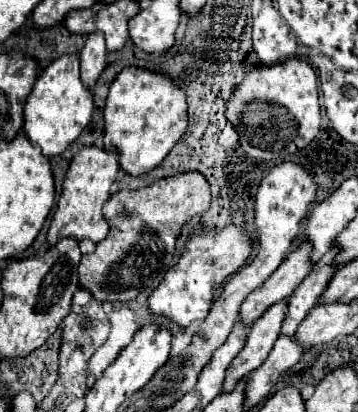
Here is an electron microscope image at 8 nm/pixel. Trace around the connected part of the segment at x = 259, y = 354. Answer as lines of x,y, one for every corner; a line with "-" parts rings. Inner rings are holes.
288,299
274,303
260,319
256,319
256,323
250,327
244,349
238,353
238,357
230,363
226,371
224,391
232,391
236,381
240,381
242,377
246,377
264,363
264,359
268,357
270,349
274,347
280,335
286,311
288,311

